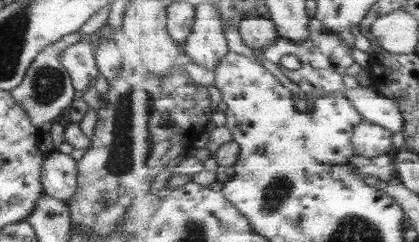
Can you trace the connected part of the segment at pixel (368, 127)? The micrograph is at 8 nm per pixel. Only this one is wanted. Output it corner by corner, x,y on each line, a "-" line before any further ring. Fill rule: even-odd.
361,122
353,137
355,154
368,158
394,153
393,132
373,122

